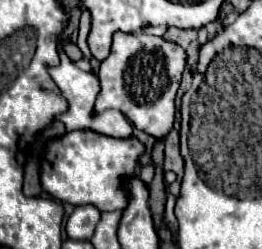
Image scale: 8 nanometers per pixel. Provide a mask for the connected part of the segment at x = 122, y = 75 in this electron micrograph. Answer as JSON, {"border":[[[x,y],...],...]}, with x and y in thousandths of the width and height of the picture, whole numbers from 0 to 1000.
{"border":[[[447,129],[431,145],[424,209],[378,265],[385,369],[355,426],[355,466],[408,434],[469,450],[531,522],[592,554],[637,546],[668,474],[668,378],[706,273],[706,209],[630,153]]]}

